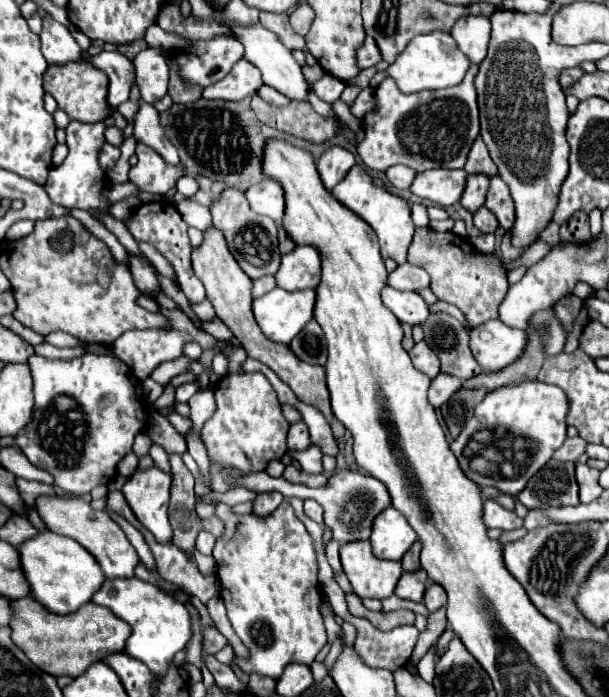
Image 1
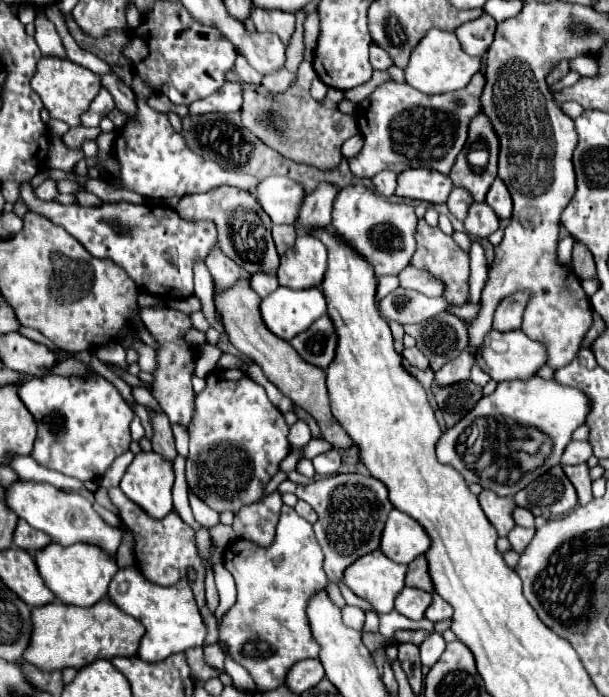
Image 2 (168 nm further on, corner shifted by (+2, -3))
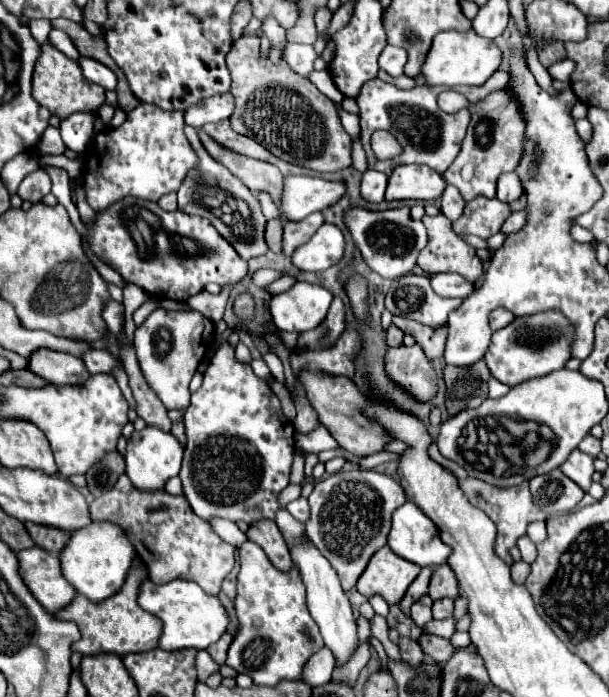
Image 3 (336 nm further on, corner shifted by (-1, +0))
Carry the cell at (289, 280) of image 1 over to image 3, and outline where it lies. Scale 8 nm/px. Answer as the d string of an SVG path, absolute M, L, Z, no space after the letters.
M324 223L308 243L300 245L300 249L292 253L292 265L300 271L318 273L338 263L342 253L344 253L342 231L336 225Z

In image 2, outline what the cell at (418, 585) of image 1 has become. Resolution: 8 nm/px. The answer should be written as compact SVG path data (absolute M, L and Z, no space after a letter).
M403 588L401 596L395 600L395 610L411 620L425 618L425 610L431 604L431 594L421 592L419 588Z

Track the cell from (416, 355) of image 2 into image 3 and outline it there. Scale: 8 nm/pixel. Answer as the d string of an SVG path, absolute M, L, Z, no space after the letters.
M400 345L396 349L388 349L386 371L396 383L400 383L420 401L430 401L438 391L436 373L420 345Z

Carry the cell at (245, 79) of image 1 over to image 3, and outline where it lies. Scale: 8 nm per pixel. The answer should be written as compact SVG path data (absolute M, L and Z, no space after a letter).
M220 93L216 97L208 97L204 101L198 101L190 109L186 109L184 121L186 121L186 125L192 125L198 129L206 123L228 119L232 115L232 109L234 109L232 93Z

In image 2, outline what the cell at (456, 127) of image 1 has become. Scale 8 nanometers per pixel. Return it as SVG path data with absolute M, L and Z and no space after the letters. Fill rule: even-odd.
M477 72L477 76L473 76L473 80L457 90L457 92L449 92L449 94L421 94L419 90L411 88L409 84L399 84L399 82L387 82L381 84L363 104L357 106L355 110L355 120L359 126L359 132L363 136L363 150L349 160L351 172L359 178L371 178L381 170L393 170L393 172L403 172L405 168L433 168L439 170L443 174L447 174L457 158L457 154L461 152L465 140L467 140L467 128L469 128L469 118L475 116L477 112L481 112L481 92L485 86L485 76L481 72ZM455 100L461 100L463 106L457 106Z

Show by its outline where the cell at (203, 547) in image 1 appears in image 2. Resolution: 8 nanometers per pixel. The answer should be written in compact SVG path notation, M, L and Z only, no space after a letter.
M179 454L176 456L173 462L175 473L175 481L172 488L173 507L182 520L197 531L203 528L203 526L201 526L201 524L195 520L189 504L187 491L188 486L185 476L185 463L186 459Z

